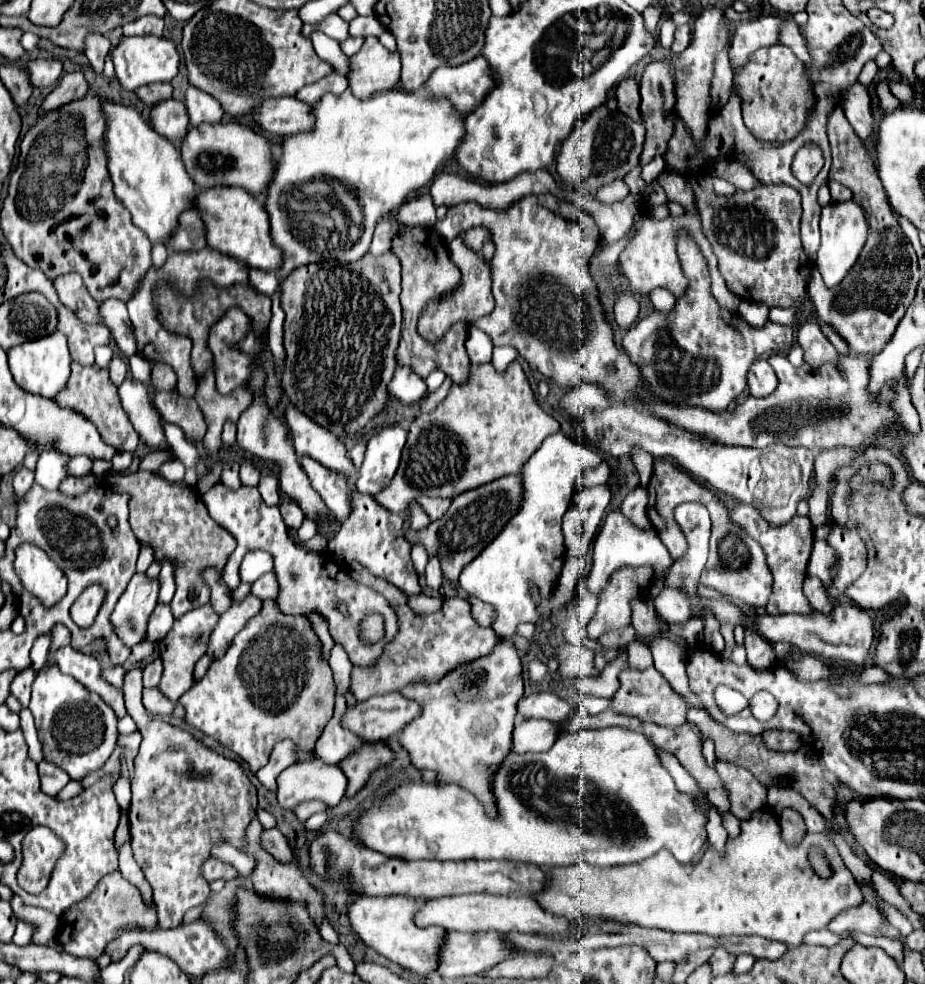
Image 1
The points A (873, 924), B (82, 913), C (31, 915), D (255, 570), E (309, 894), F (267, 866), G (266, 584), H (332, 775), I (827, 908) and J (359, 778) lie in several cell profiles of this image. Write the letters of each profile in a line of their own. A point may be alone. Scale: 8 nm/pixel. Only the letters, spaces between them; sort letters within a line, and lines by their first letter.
A
B
C
D
E F
G
H
I
J

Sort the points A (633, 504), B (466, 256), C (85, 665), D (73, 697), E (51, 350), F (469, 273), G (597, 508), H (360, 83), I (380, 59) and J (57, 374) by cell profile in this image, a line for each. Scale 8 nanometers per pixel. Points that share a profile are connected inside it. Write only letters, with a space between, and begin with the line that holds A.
A
B F
C
D
E J
G
H I

